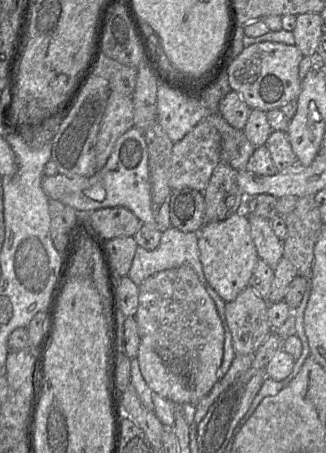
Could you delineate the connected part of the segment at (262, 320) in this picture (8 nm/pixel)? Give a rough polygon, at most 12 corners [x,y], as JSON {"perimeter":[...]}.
{"perimeter":[[250,286],[225,303],[235,354],[272,333],[267,301]]}

